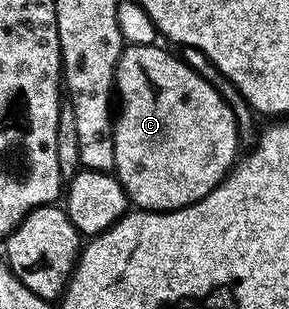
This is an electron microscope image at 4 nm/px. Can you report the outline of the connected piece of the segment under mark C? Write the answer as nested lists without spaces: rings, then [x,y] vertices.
[[[134,43],[123,46],[122,56],[118,59],[118,70],[114,73],[116,84],[116,95],[122,98],[122,108],[117,108],[114,119],[114,148],[116,149],[116,161],[114,162],[113,174],[117,175],[122,188],[126,190],[126,198],[135,208],[143,211],[175,211],[181,207],[192,205],[200,201],[212,189],[216,189],[218,184],[230,174],[239,158],[238,151],[238,119],[234,116],[234,111],[230,108],[230,103],[205,79],[202,75],[197,75],[188,64],[182,59],[177,59],[170,51],[165,51],[162,47],[157,47],[154,43]]]

